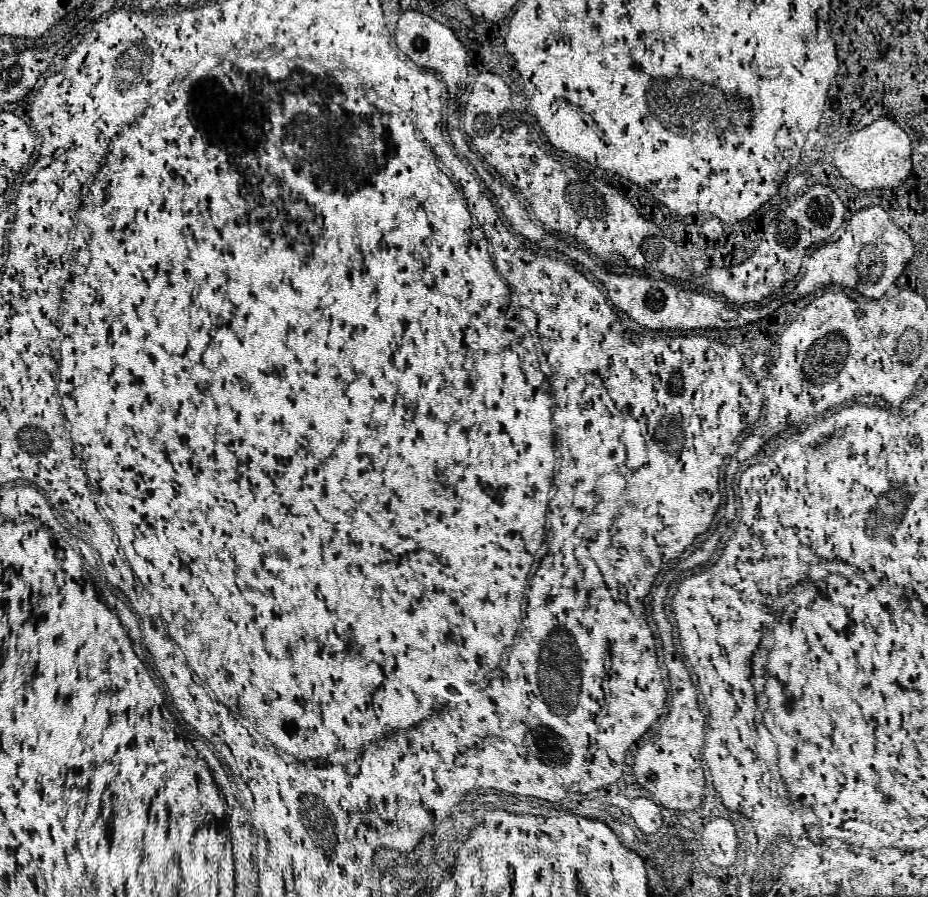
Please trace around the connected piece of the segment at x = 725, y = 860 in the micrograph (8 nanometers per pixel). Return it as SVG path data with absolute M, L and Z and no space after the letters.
M715 818L705 824L701 832L701 846L705 856L717 866L731 866L737 854L735 828L725 818Z

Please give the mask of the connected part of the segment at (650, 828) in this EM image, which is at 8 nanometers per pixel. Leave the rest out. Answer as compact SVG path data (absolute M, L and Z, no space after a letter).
M635 798L629 808L629 814L633 816L637 828L643 834L655 834L663 824L661 814L659 814L659 806L647 798Z

